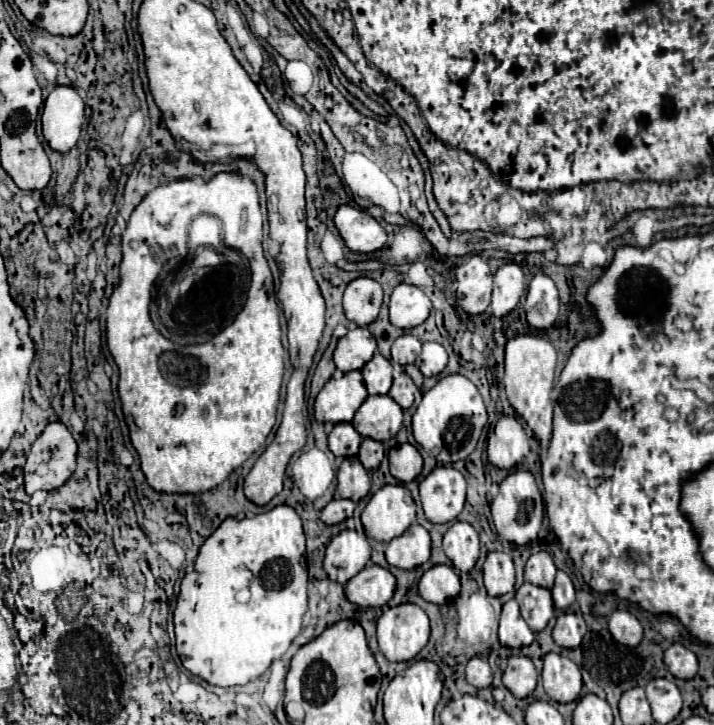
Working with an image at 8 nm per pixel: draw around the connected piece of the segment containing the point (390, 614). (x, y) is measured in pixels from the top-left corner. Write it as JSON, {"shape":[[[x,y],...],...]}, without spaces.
{"shape":[[[413,603],[385,607],[377,619],[377,641],[387,661],[411,661],[429,641],[427,613]]]}

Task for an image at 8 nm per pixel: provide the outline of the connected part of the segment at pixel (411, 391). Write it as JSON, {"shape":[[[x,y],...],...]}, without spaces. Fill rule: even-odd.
{"shape":[[[395,365],[393,371],[393,385],[389,389],[389,397],[393,397],[403,409],[409,409],[413,405],[413,395],[415,395],[415,385],[411,377],[401,369],[401,365]]]}

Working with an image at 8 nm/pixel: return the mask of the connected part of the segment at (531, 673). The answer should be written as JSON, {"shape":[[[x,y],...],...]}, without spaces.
{"shape":[[[511,655],[503,671],[503,685],[515,697],[527,697],[537,685],[537,669],[533,661],[525,655]]]}

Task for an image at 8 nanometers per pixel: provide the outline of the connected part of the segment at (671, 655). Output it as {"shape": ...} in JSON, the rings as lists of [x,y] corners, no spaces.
{"shape":[[[673,643],[669,649],[665,649],[663,657],[667,669],[679,677],[679,679],[691,679],[697,673],[697,657],[693,651],[689,651],[681,643]]]}

